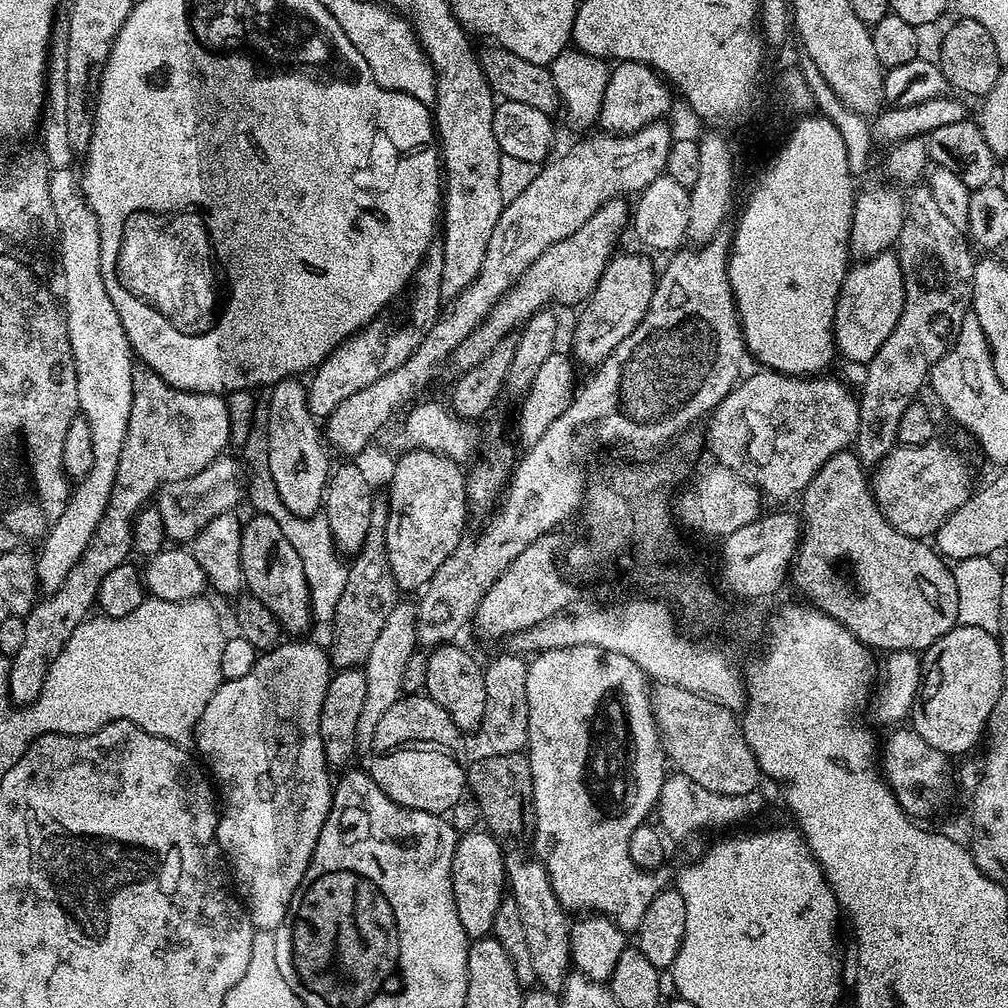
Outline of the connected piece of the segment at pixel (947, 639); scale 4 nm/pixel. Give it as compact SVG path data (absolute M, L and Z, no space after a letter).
M978 626L951 628L923 653L920 691L912 703L910 727L934 750L949 758L960 756L981 743L990 710L1002 694L1002 650L999 639Z

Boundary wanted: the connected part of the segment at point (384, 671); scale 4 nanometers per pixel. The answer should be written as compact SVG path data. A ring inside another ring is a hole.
M405 600L398 601L365 660L363 671L366 674L366 701L358 718L355 738L359 753L366 754L371 751L381 718L403 695L404 673L408 661L418 648L417 613L417 607L413 603L411 605Z

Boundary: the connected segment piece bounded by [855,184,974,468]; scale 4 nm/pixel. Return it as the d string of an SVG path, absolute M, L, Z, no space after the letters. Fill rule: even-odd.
M920 184L913 187L906 200L904 225L896 243L896 253L904 276L905 304L902 318L898 320L894 334L886 338L879 347L878 353L865 367L866 378L858 400L859 430L855 438L856 453L865 467L872 468L879 465L880 461L897 445L897 430L902 414L906 412L907 406L917 399L916 394L923 384L925 387L933 365L955 344L956 335L962 326L962 318L970 315L974 255L972 256L968 246L970 247L970 244L961 225L952 217L943 214L927 185Z

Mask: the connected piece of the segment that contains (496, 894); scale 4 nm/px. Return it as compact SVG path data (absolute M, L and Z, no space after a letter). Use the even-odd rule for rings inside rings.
M488 830L468 831L456 841L452 863L454 904L458 910L458 920L462 922L462 930L466 930L472 940L483 940L491 933L498 906L506 899L506 852L500 849L500 845L501 841Z

